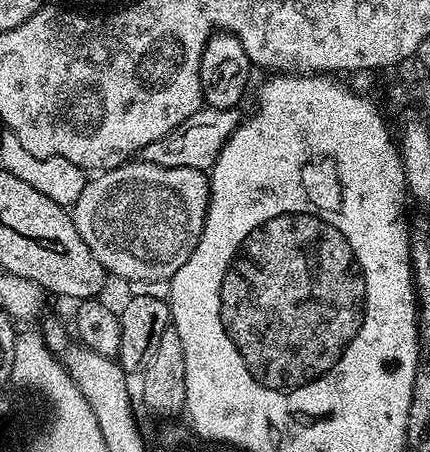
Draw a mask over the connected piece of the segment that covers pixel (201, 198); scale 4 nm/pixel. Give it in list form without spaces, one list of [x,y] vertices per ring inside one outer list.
[[[134,159],[88,178],[82,194],[71,207],[71,212],[80,238],[99,259],[106,272],[121,277],[126,282],[152,279],[169,281],[187,263],[187,259],[201,242],[209,205],[210,185],[208,174],[204,170],[161,167],[153,161]]]

